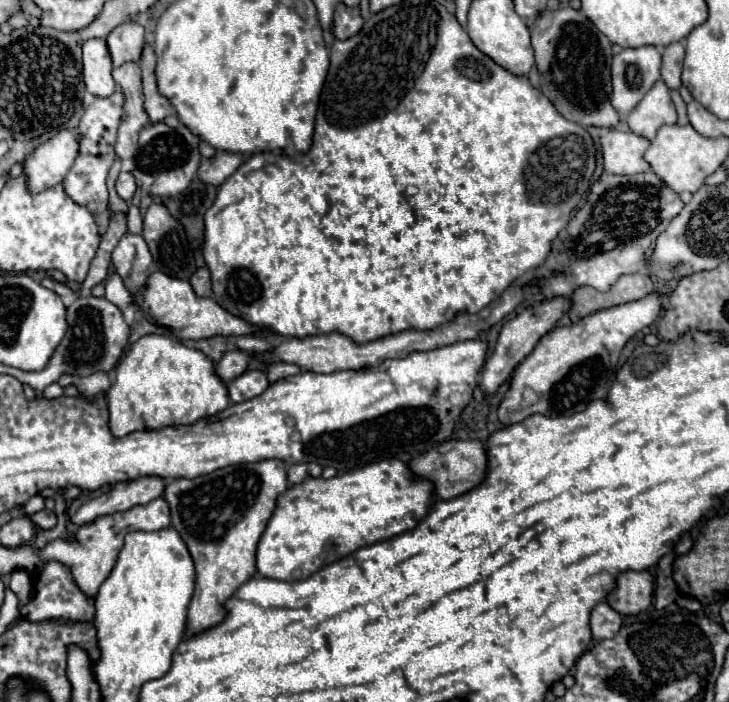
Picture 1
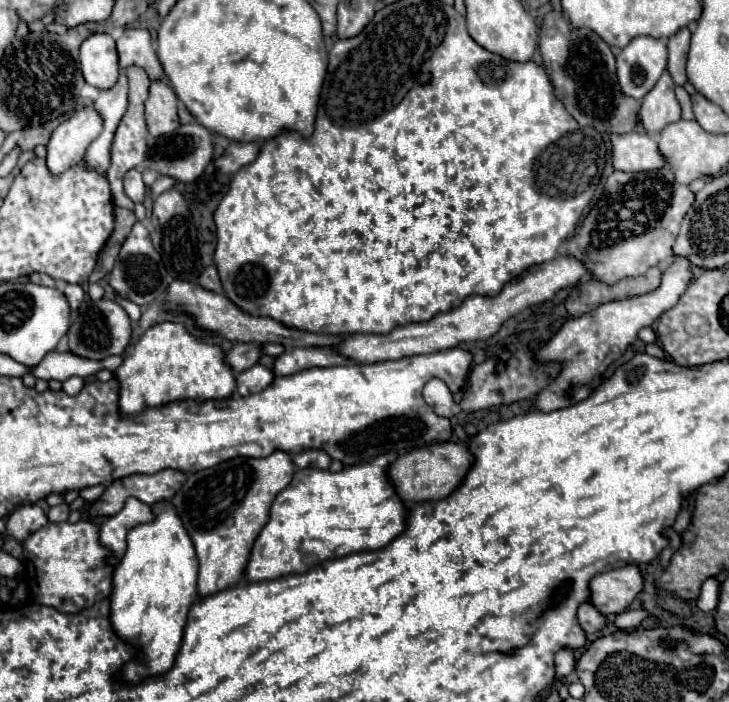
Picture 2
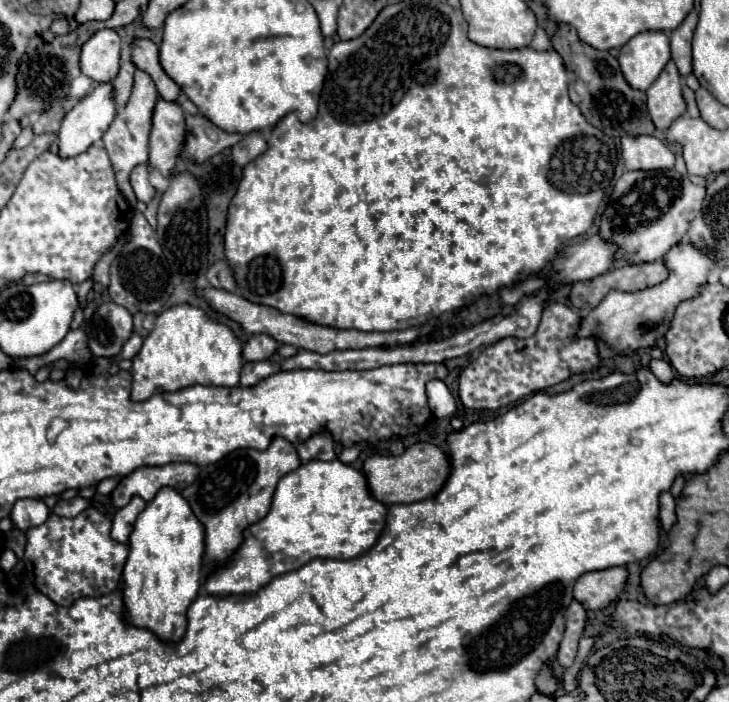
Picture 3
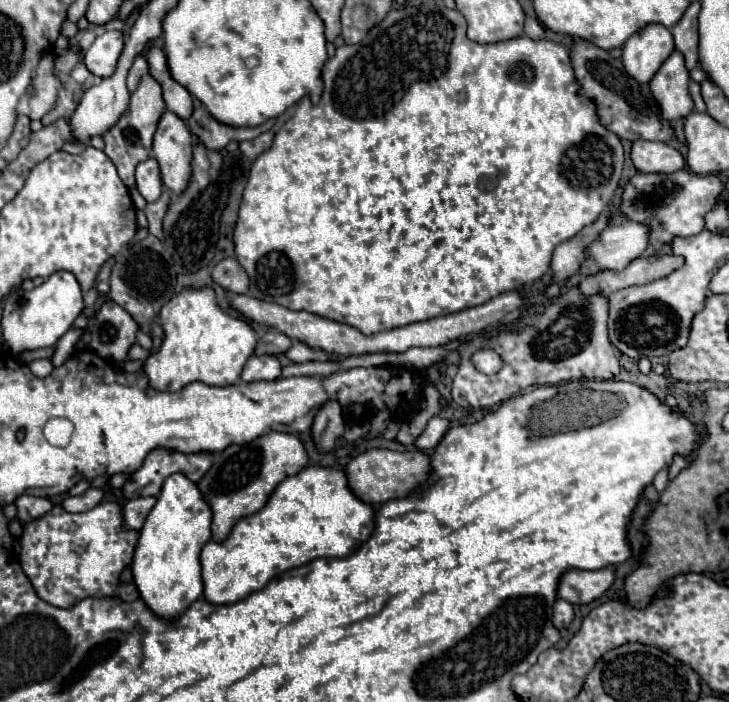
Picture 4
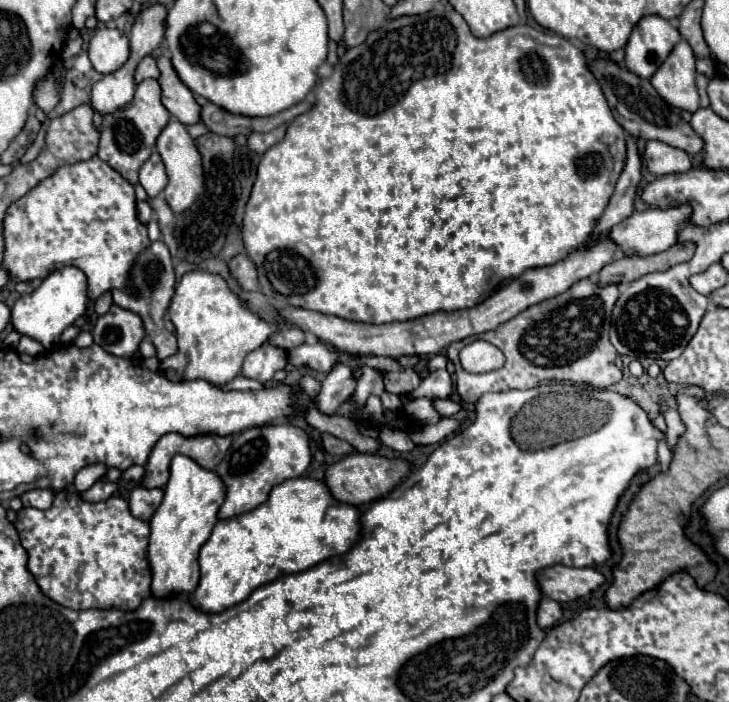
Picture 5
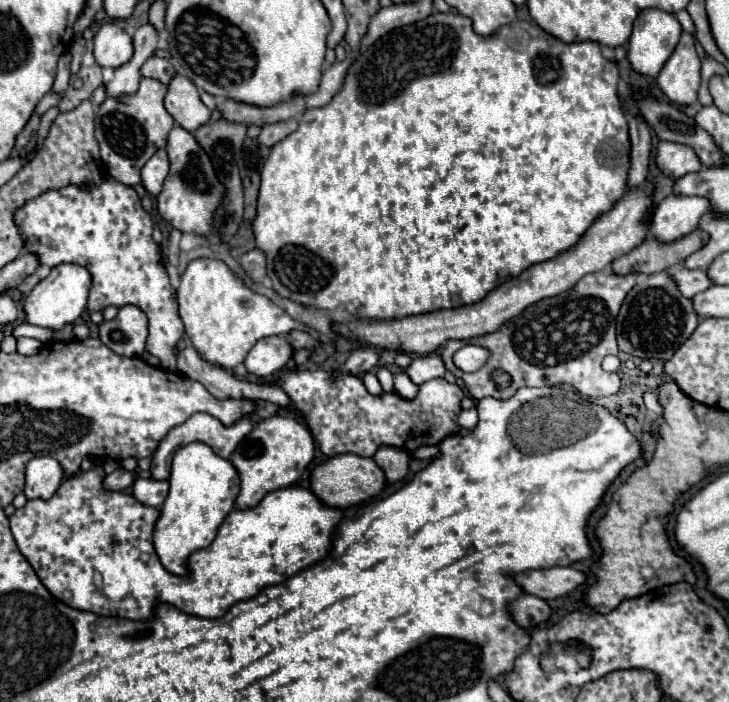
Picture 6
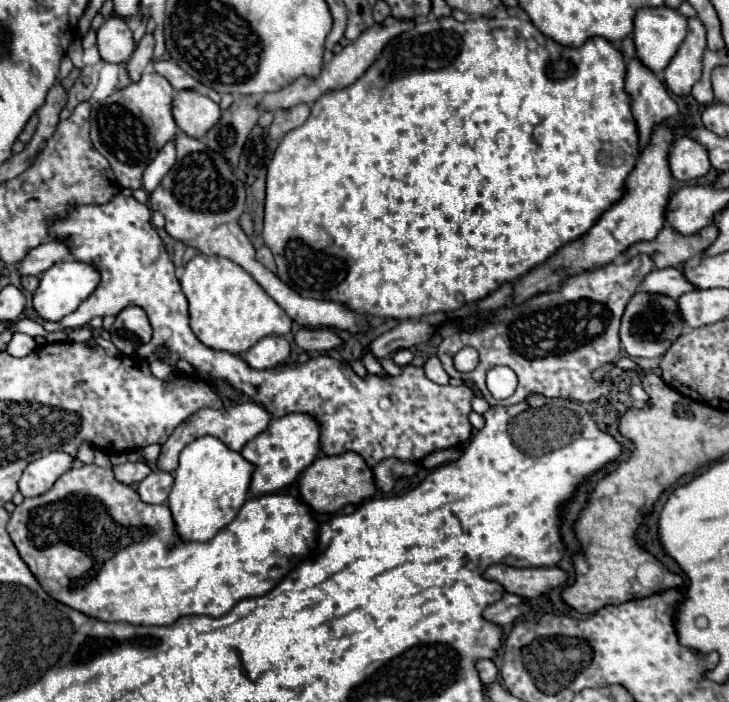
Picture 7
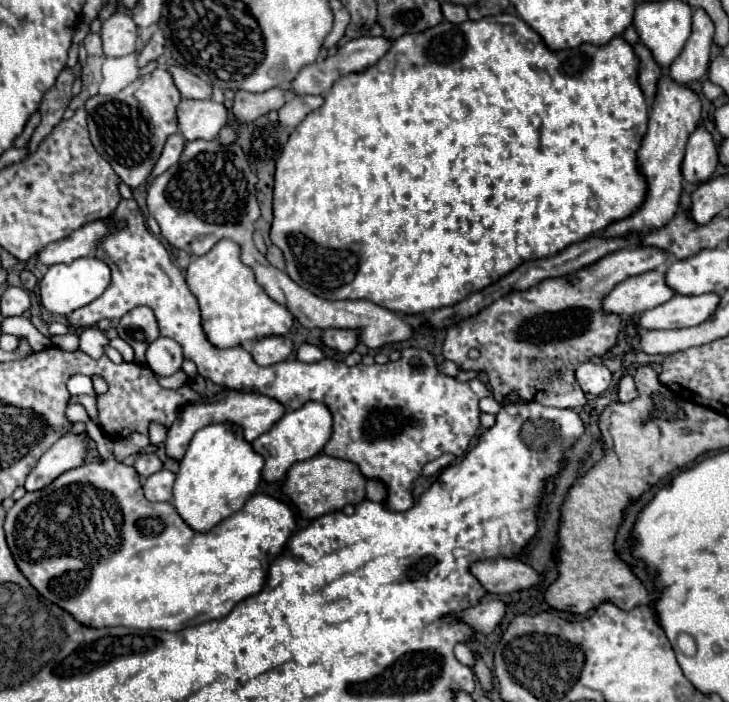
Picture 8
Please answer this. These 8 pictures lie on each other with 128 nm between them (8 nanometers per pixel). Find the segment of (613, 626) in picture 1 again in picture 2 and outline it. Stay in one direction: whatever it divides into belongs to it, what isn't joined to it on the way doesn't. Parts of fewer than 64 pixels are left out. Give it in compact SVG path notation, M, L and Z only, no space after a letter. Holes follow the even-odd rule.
M590 602L580 604L576 618L578 618L578 624L582 626L582 630L586 634L592 634L592 632L598 632L598 630L606 628L606 618Z

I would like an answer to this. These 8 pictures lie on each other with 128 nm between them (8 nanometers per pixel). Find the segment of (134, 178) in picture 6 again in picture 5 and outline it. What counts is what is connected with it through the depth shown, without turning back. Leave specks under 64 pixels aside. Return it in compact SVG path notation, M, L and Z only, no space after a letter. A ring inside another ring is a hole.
M144 80L136 86L136 94L130 104L102 116L98 156L104 162L108 162L116 172L120 172L124 178L128 178L130 184L136 184L140 166L150 158L152 150L156 148L158 134L164 130L164 126L170 120L168 110L162 106L160 94L162 90L158 80Z

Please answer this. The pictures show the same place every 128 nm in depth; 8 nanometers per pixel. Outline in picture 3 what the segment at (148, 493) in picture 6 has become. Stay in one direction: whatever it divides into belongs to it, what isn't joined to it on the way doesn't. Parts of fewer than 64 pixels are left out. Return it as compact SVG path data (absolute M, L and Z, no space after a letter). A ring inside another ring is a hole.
M134 496L130 500L130 504L124 506L124 510L120 508L114 516L114 522L112 522L112 538L118 540L118 542L128 542L128 536L130 536L130 526L136 522L138 514L146 508L146 502L140 498L140 496Z

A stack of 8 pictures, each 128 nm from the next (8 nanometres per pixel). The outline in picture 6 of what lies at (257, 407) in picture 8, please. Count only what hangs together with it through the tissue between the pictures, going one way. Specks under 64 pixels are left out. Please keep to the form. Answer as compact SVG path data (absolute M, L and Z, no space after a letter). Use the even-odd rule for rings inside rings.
M192 414L184 424L172 428L172 430L166 434L166 438L160 442L158 450L156 450L154 456L152 456L152 468L150 468L152 478L156 478L156 480L168 480L170 464L172 464L174 452L180 450L184 444L190 444L190 442L194 442L194 440L206 442L208 446L214 448L214 452L216 452L218 456L228 458L228 456L234 452L234 448L238 446L238 442L252 430L252 426L254 426L254 422L250 420L250 416L242 416L242 418L240 418L236 424L232 424L232 426L224 426L224 424L220 424L220 420L216 420L216 418L210 416L210 414Z

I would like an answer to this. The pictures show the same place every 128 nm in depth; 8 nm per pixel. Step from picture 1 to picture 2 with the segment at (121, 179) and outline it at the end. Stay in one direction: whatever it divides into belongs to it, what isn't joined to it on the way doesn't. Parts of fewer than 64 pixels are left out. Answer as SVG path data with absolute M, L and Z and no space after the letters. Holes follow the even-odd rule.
M130 170L126 176L124 176L124 190L126 194L134 200L134 202L142 202L144 200L144 194L146 194L146 186L142 182L142 174L140 170Z

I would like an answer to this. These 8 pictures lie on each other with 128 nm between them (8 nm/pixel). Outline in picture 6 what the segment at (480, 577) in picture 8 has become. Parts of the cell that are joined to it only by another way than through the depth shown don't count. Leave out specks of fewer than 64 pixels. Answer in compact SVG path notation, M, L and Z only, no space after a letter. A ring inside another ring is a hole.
M548 568L548 570L528 570L520 574L512 574L516 584L532 596L538 596L542 600L552 600L558 596L564 596L566 592L572 592L576 586L580 586L586 576L574 568Z

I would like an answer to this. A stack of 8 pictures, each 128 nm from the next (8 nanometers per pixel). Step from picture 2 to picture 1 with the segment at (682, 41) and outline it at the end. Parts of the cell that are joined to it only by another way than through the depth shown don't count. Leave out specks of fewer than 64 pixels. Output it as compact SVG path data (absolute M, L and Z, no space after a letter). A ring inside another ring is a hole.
M672 42L662 52L662 80L668 88L680 88L680 72L684 62L682 42Z

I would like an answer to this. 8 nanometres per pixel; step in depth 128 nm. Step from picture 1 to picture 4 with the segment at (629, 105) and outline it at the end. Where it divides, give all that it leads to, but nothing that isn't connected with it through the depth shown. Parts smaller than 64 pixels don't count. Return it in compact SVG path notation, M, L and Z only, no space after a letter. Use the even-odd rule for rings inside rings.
M648 24L624 44L622 62L636 82L650 82L672 52L674 40L670 28L662 24Z

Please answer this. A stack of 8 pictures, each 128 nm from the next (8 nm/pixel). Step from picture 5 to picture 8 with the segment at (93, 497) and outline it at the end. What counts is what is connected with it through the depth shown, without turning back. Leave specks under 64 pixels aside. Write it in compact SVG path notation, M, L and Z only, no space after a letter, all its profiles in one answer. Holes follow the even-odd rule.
M142 454L142 456L134 462L134 468L136 468L136 472L138 472L142 478L148 478L148 476L152 476L154 472L162 470L162 460L158 458L158 454Z

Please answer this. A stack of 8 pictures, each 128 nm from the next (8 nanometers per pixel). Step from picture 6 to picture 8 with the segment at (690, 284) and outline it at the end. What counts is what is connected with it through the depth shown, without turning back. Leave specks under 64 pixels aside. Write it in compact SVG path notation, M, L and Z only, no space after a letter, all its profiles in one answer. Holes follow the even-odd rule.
M654 270L620 282L608 296L604 296L602 308L608 314L636 318L644 310L668 302L672 296L674 292L666 286L664 274Z

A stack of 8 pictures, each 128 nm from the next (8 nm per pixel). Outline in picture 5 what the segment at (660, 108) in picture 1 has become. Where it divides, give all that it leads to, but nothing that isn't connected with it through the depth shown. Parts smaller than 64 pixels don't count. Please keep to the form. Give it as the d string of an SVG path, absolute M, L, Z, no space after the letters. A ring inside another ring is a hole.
M680 40L670 52L668 60L650 78L656 92L674 108L696 112L698 92L696 92L696 68L694 52L686 40Z

